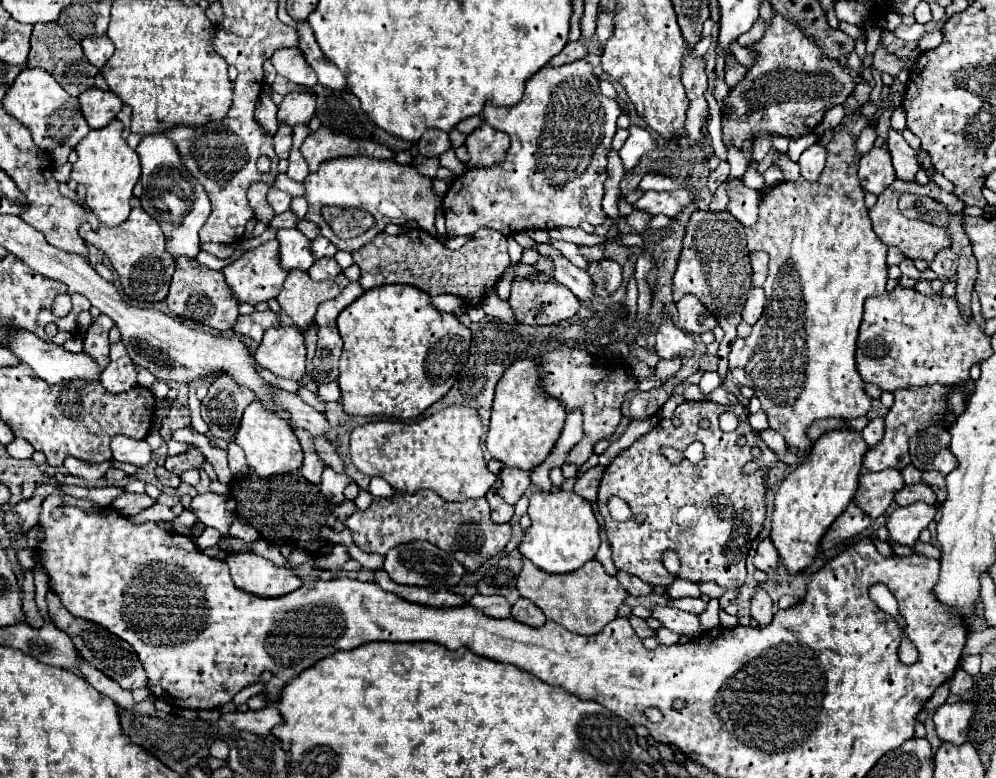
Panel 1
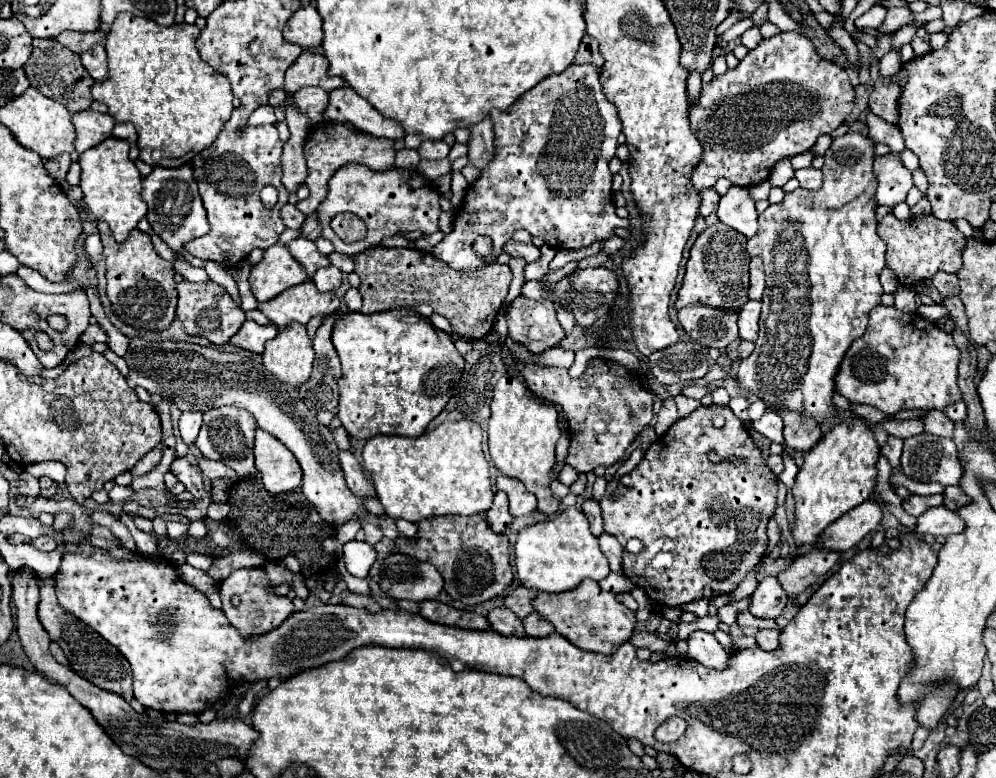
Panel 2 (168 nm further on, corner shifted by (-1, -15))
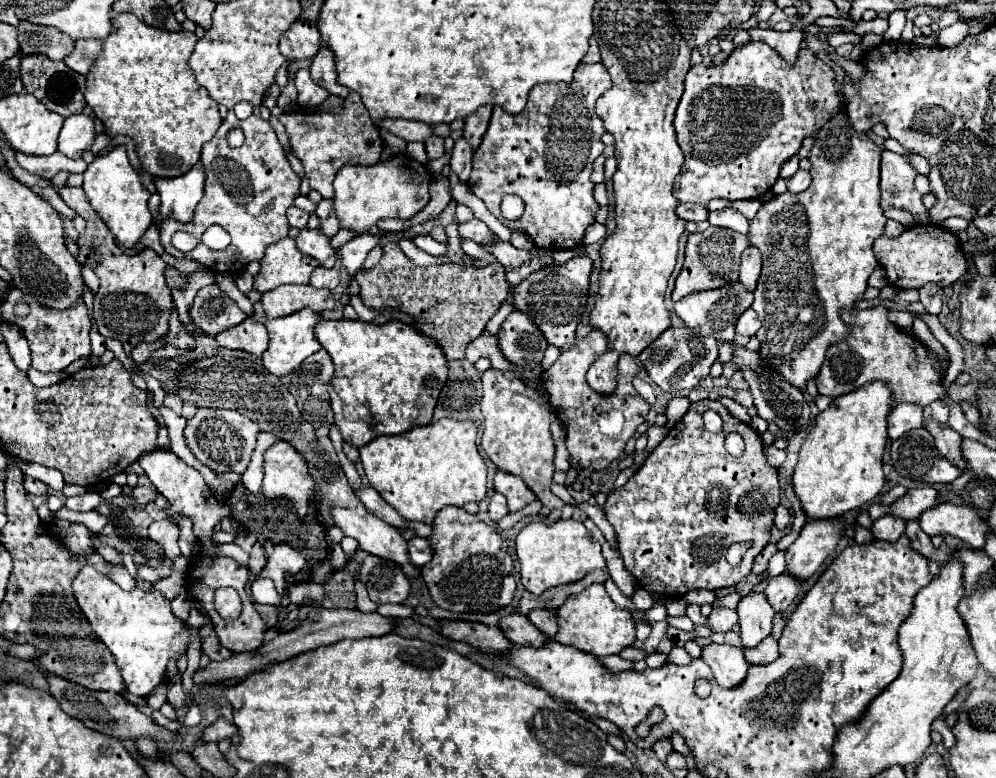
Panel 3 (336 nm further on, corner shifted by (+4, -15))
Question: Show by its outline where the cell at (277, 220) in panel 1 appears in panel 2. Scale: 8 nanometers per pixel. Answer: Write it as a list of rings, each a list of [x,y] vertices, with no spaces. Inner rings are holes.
[[[316,212],[306,218],[306,222],[304,222],[304,226],[302,226],[302,236],[308,238],[308,240],[320,238],[320,222],[316,220]]]

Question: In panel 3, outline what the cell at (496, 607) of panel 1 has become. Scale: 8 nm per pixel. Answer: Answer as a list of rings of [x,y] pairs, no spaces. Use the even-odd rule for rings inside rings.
[[[509,614],[501,620],[501,632],[513,642],[513,644],[525,644],[525,646],[541,646],[547,636],[541,634],[527,616],[521,614]]]

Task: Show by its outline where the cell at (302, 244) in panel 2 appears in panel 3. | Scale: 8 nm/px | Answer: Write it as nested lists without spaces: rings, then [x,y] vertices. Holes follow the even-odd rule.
[[[301,230],[301,234],[295,238],[295,242],[297,242],[299,252],[319,260],[321,266],[331,268],[335,264],[335,260],[337,260],[337,254],[331,248],[329,238],[319,234],[317,230]]]

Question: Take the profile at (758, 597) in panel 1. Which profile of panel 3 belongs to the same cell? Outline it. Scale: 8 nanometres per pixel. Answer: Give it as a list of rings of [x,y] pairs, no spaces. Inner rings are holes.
[[[767,636],[755,648],[743,648],[743,650],[745,650],[745,660],[749,664],[769,664],[777,658],[777,640],[773,636]]]

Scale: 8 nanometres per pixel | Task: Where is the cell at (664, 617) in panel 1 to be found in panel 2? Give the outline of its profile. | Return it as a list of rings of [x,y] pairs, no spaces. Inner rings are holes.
[[[694,632],[688,638],[688,654],[692,660],[708,666],[708,668],[716,668],[716,670],[726,670],[732,658],[732,650],[724,648],[714,634],[708,632]]]

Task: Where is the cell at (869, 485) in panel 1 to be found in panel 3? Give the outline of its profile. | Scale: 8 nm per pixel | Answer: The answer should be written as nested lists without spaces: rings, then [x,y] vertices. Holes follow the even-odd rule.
[[[843,518],[805,522],[799,538],[785,552],[787,572],[801,578],[813,576],[825,558],[837,548],[843,532]]]

